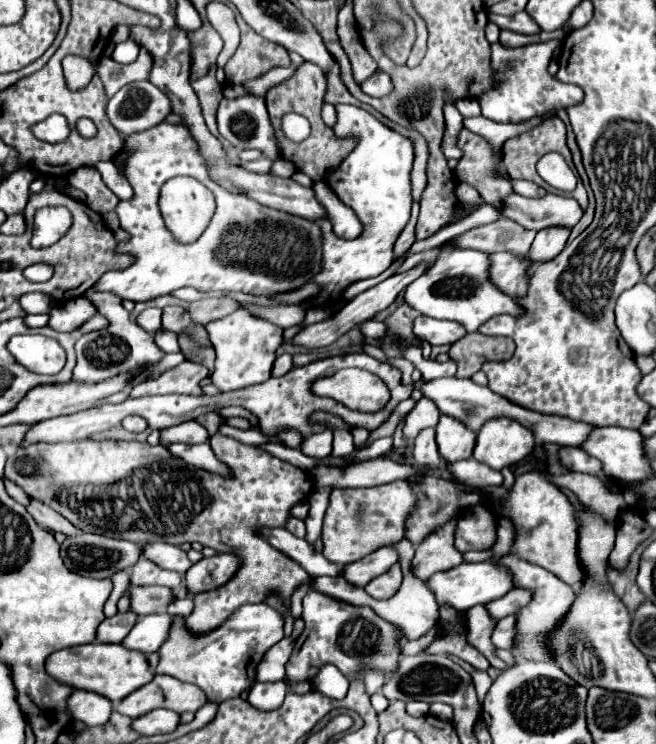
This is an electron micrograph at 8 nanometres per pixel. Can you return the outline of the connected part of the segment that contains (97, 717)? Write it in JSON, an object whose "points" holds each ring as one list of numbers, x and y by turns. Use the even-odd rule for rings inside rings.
{"points":[[75,690,67,698,67,712,71,714,71,720,81,720,87,726,105,724,111,716,111,710,113,710,113,704,95,692]]}

